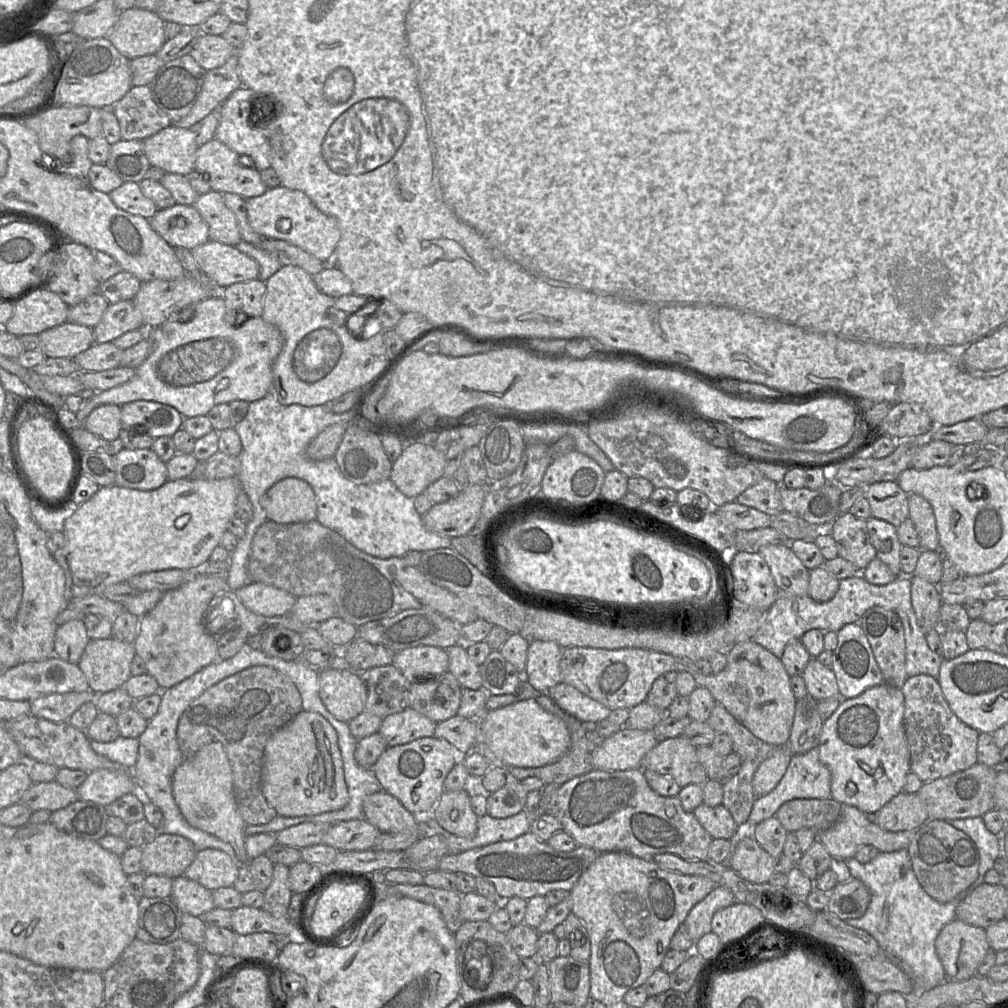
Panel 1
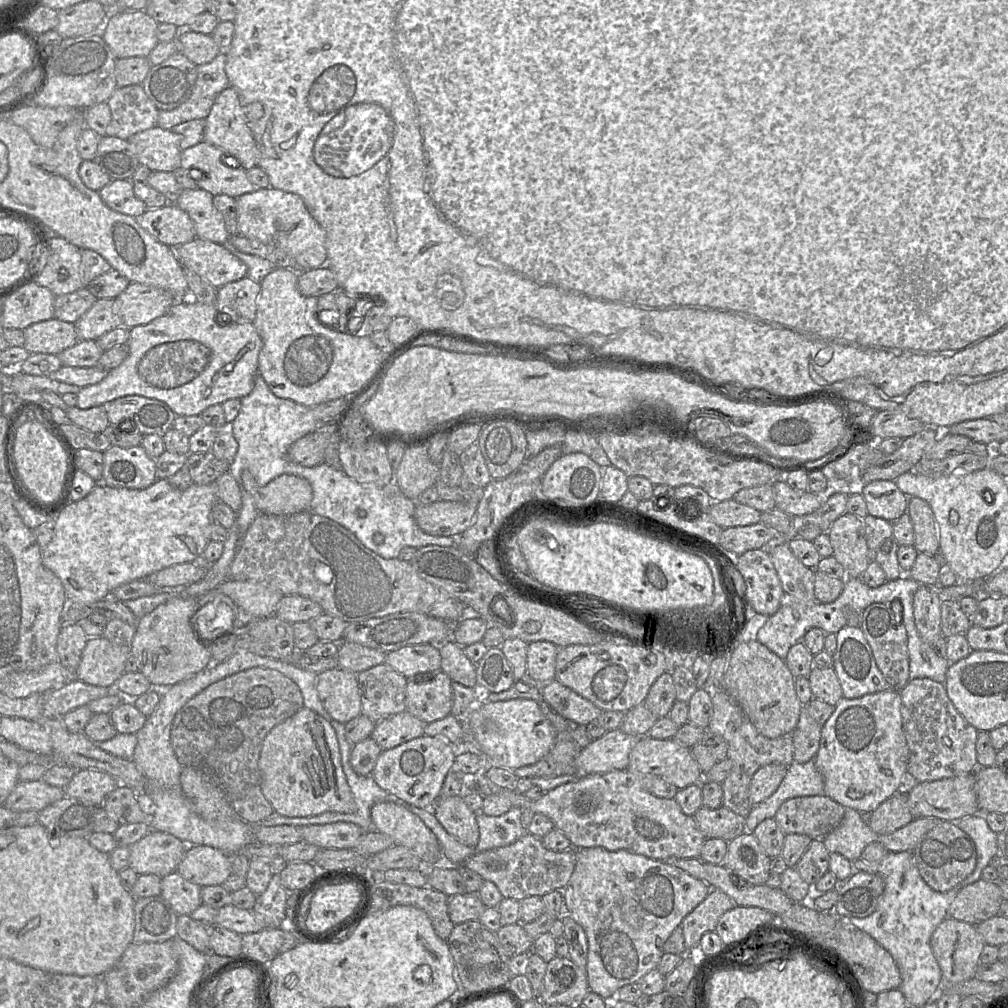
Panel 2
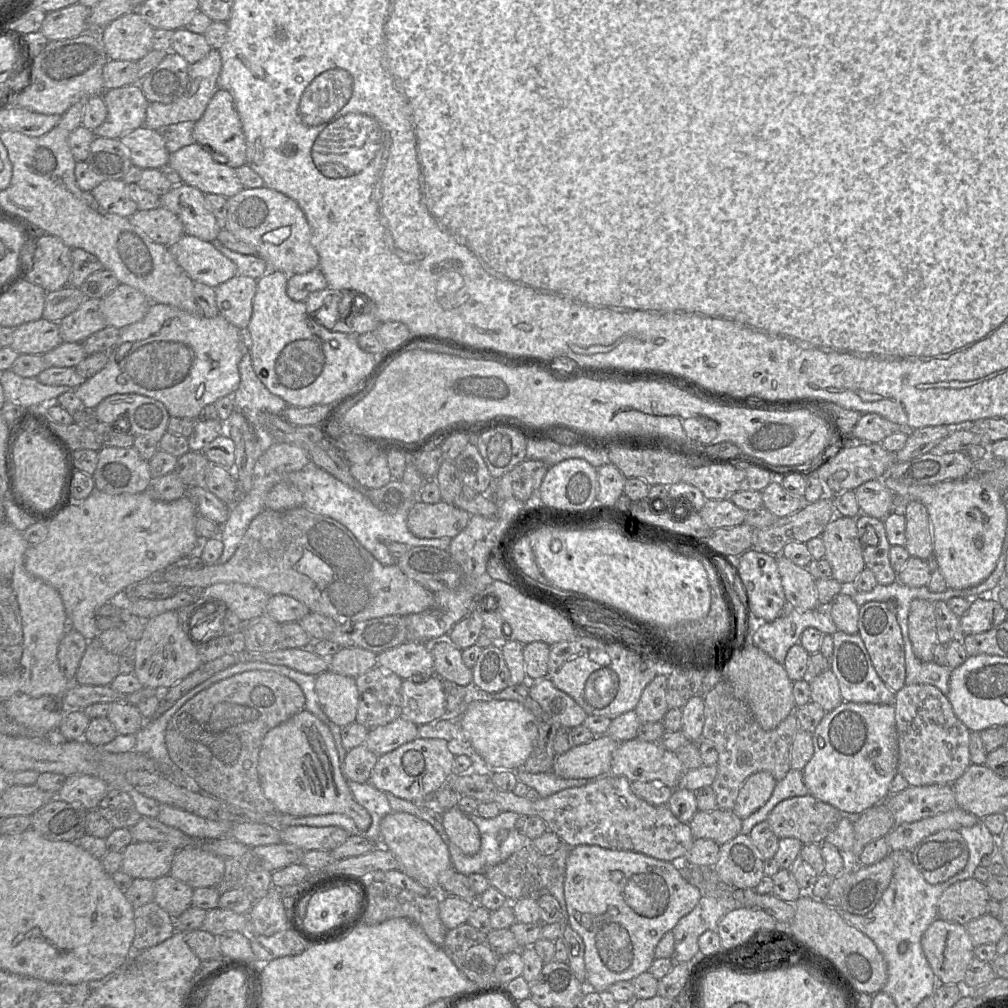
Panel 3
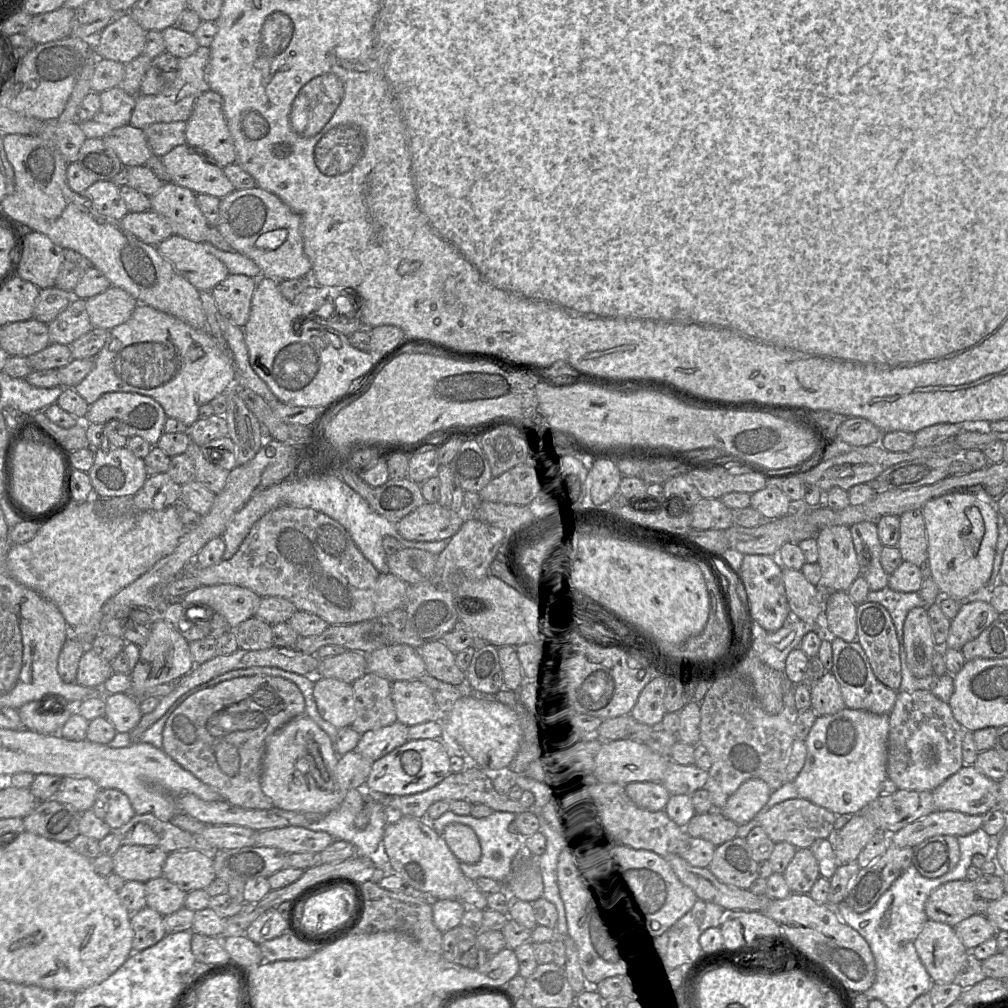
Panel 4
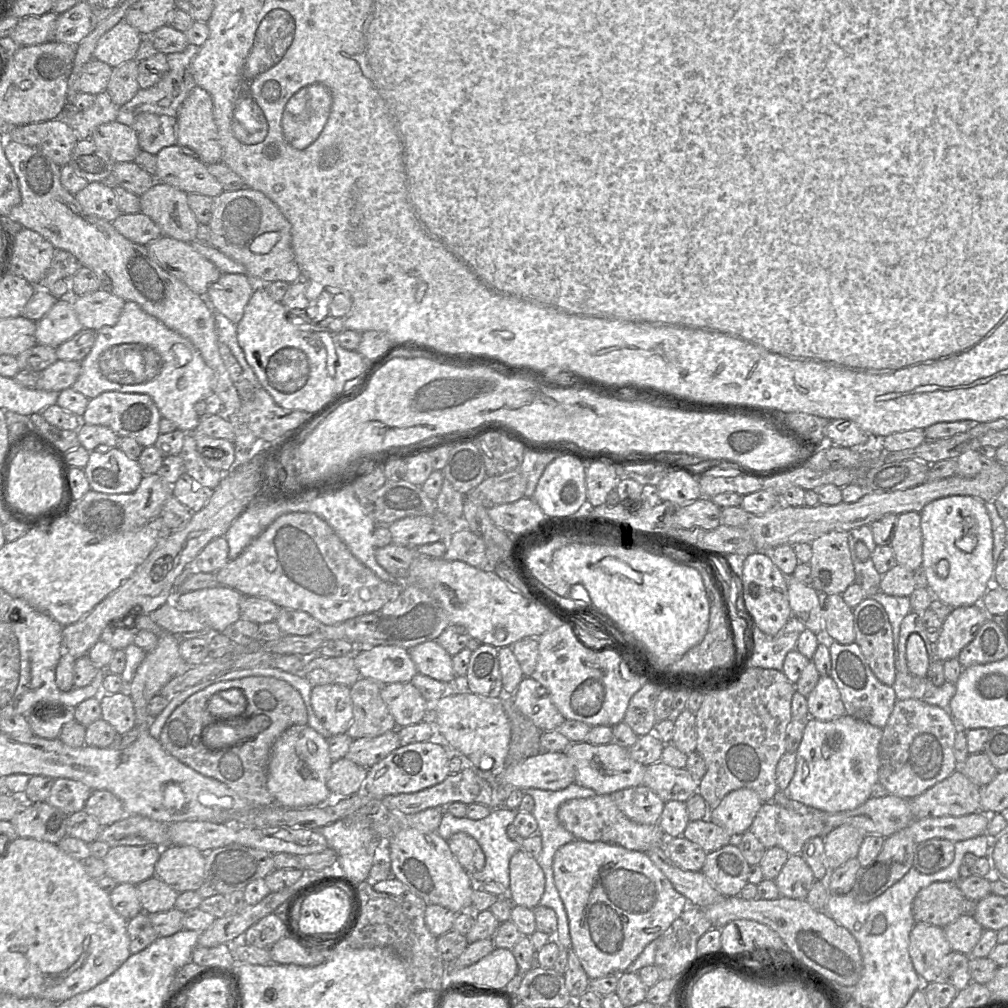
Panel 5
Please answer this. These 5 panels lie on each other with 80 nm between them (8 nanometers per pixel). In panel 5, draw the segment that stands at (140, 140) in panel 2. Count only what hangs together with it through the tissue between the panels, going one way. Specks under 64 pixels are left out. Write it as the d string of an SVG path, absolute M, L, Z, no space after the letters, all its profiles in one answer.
M116 121L98 126L90 139L115 162L133 162L141 150L135 130Z

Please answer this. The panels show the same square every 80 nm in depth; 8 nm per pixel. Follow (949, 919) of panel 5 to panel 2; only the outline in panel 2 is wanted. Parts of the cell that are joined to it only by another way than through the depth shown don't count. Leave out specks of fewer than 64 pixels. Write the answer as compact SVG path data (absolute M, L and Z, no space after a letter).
M979 879L962 888L948 909L948 917L971 925L997 915L1004 898L998 881Z

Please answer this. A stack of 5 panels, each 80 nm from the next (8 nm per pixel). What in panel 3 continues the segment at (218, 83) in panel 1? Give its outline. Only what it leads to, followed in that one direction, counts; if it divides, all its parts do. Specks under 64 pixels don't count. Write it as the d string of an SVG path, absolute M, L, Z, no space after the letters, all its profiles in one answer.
M211 48L209 53L201 60L189 64L188 84L183 94L172 103L163 104L150 102L146 109L144 126L149 129L158 128L170 124L177 124L186 121L198 121L214 94L219 90L218 77L221 71L222 62L219 50Z

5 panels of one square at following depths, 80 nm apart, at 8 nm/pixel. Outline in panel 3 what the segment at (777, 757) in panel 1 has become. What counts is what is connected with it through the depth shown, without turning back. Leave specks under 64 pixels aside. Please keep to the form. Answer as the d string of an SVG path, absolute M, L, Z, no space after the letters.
M769 772L752 774L743 783L732 811L742 820L747 818L768 802L776 784Z

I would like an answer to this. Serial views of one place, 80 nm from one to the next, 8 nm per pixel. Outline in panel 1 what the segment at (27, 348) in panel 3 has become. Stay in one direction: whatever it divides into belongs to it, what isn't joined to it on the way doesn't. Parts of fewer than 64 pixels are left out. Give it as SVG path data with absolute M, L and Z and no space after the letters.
M66 321L39 335L40 350L49 358L74 358L94 343L93 328Z

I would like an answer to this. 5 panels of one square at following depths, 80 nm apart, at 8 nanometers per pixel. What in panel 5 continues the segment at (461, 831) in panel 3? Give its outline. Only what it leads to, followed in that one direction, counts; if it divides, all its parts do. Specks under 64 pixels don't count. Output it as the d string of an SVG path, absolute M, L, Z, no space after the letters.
M458 832L447 842L451 852L469 875L480 872L484 868L485 854L472 836L465 832Z

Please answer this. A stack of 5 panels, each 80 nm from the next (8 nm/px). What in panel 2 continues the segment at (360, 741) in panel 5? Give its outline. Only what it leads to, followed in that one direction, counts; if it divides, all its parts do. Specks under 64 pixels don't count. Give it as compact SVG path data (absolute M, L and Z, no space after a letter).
M404 711L375 722L370 737L387 750L424 735L426 724Z

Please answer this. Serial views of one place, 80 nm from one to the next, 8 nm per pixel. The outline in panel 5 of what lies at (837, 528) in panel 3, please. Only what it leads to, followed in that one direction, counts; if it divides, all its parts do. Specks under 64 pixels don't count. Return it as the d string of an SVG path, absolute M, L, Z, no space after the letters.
M828 532L811 542L811 547L812 587L822 596L842 595L856 579L848 532Z

